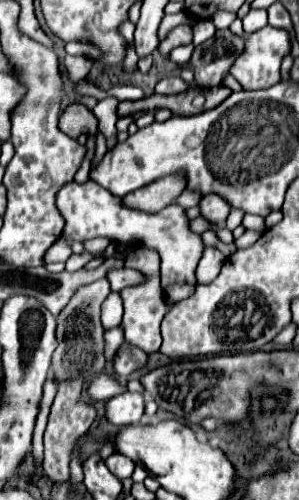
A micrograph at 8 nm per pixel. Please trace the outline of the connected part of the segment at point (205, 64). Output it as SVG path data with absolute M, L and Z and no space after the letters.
M227 28L217 30L217 36L195 48L189 66L193 66L195 70L197 86L219 86L225 74L229 74L235 58L245 50L245 40L247 34L237 36Z

